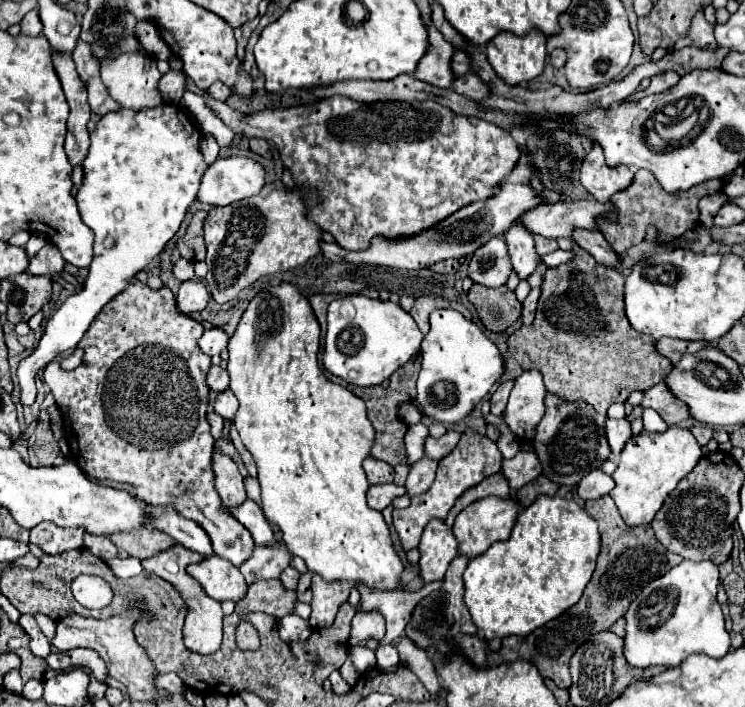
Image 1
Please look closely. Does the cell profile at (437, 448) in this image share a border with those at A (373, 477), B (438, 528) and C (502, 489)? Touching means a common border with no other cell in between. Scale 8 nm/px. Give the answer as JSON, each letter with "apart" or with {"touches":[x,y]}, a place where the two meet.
{"A":"apart","B":"apart","C":"apart"}

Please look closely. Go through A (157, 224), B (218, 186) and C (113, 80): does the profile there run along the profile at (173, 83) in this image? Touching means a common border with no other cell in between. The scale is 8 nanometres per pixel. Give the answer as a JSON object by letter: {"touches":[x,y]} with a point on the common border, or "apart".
{"A":{"touches":[171,103]},"B":"apart","C":{"touches":[158,89]}}

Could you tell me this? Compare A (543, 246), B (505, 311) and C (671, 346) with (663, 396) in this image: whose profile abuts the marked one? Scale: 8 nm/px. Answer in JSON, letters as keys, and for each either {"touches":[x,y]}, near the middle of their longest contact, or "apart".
{"A":"apart","B":"apart","C":"apart"}

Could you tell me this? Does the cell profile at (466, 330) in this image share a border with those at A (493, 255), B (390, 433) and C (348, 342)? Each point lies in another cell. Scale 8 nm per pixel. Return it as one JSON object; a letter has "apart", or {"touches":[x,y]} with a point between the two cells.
{"A":"apart","B":{"touches":[418,374]},"C":{"touches":[420,344]}}

